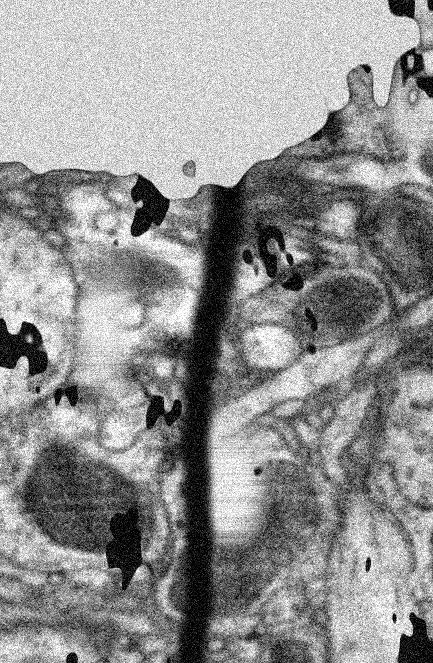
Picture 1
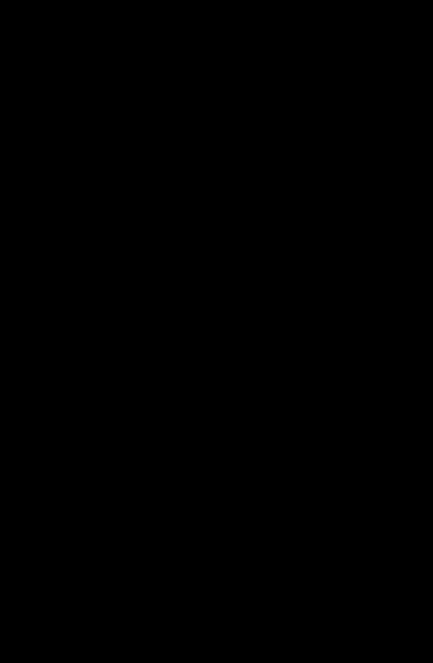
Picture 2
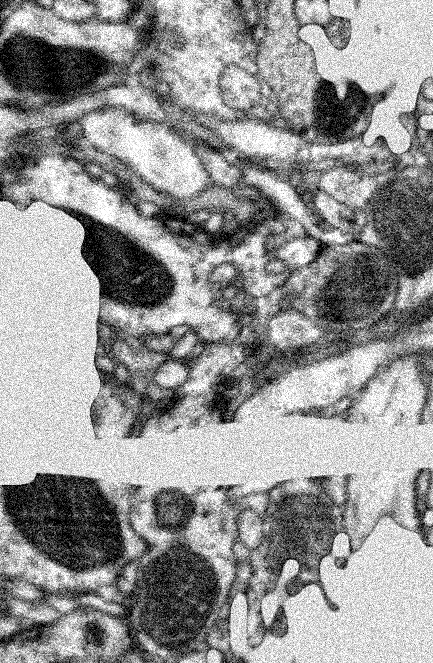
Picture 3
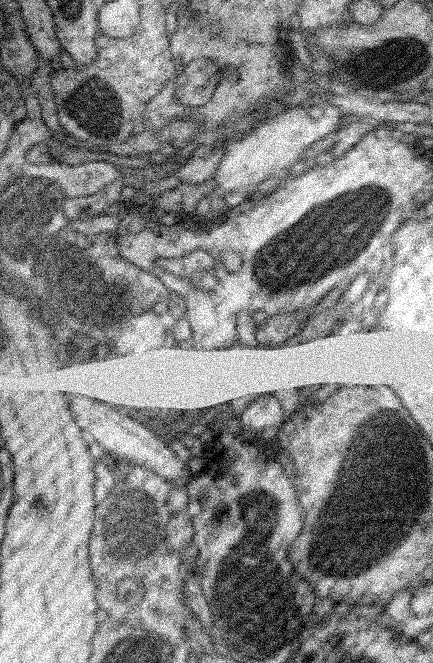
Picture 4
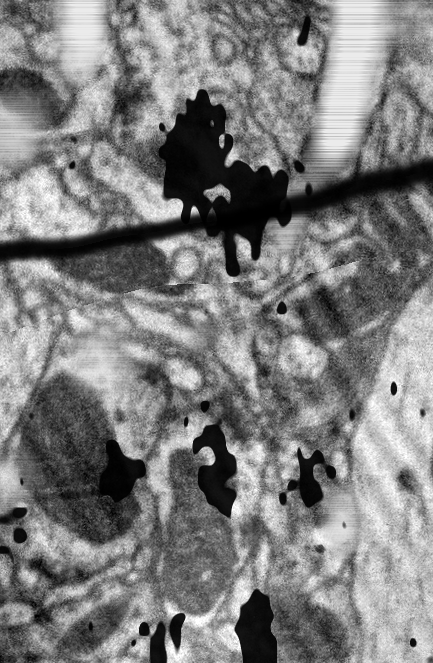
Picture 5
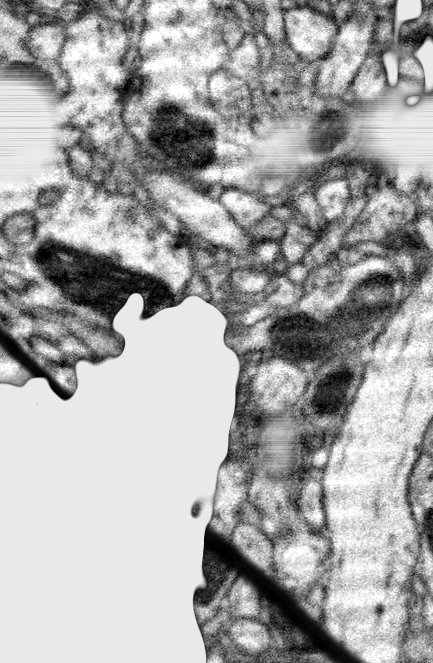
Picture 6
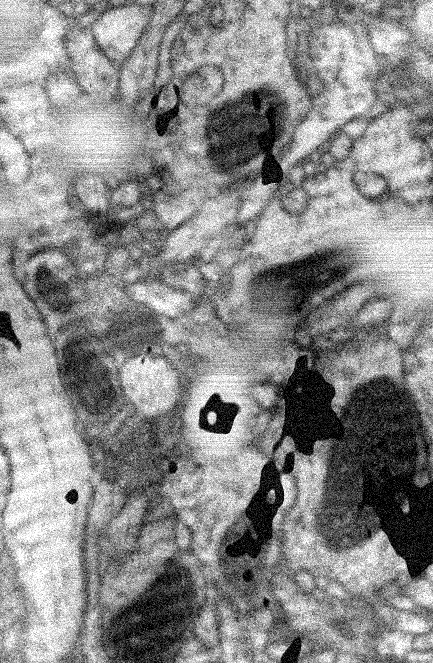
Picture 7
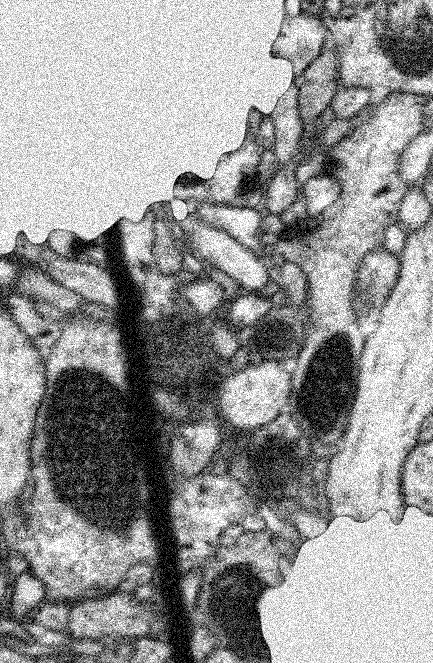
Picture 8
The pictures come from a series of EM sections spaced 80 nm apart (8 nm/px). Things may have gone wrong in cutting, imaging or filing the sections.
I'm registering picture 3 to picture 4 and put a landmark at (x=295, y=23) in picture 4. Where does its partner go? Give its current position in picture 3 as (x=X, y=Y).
(x=135, y=24)

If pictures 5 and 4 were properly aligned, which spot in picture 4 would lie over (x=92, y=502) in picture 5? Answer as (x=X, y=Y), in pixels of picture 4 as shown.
(x=354, y=535)

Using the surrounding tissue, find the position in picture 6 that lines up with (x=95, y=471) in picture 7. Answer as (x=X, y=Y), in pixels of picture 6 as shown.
(x=324, y=485)

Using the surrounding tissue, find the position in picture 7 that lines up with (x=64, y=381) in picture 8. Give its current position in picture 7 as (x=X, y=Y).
(x=391, y=387)

